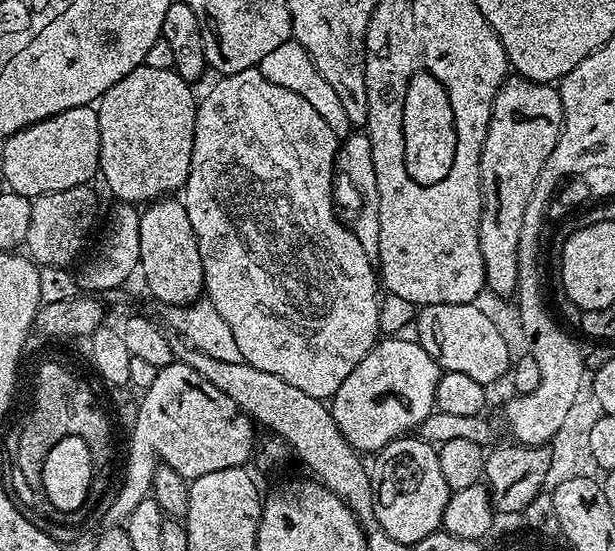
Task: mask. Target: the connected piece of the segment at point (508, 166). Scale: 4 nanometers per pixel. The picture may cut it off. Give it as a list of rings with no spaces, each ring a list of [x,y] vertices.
[[[512,78],[505,83],[492,107],[492,121],[486,134],[484,149],[480,155],[480,191],[490,194],[490,178],[498,178],[500,188],[496,188],[496,196],[502,194],[502,204],[506,212],[520,212],[522,204],[528,204],[534,186],[538,182],[538,174],[550,158],[554,146],[560,137],[560,128],[564,124],[564,111],[560,101],[560,93],[552,84],[536,84],[532,80]]]

